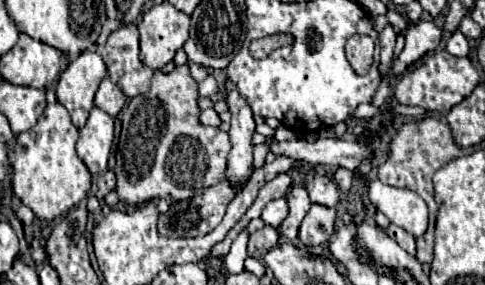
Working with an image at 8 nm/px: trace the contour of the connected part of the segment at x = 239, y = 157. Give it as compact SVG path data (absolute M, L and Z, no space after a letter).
M226 79L226 93L228 93L228 107L232 111L232 121L230 121L232 149L228 155L226 179L230 187L236 193L240 193L254 171L252 135L256 131L256 121L248 101L236 91L236 85L230 79Z

